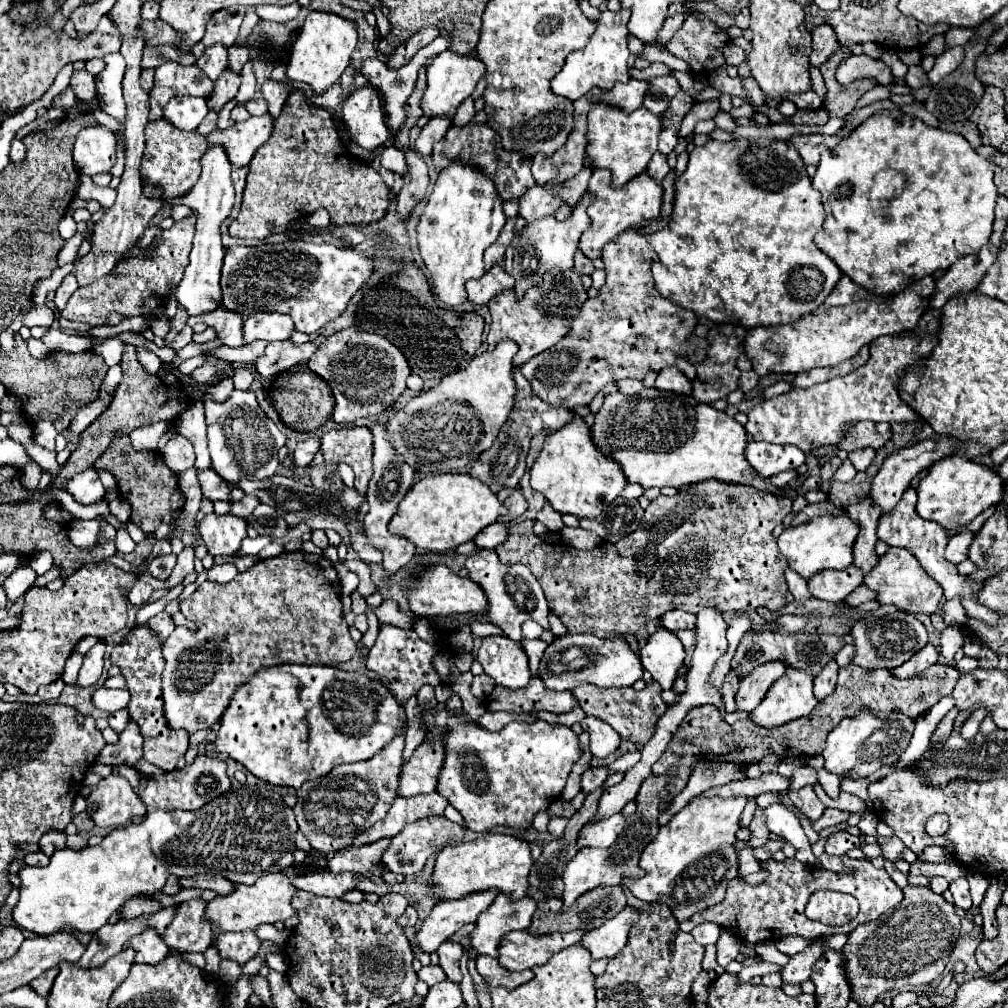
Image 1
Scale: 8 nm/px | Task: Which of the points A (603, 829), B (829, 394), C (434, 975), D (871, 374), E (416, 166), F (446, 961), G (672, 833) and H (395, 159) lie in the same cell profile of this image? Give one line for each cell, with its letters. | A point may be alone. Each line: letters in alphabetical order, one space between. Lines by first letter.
A
B D
C
E
F
G
H

